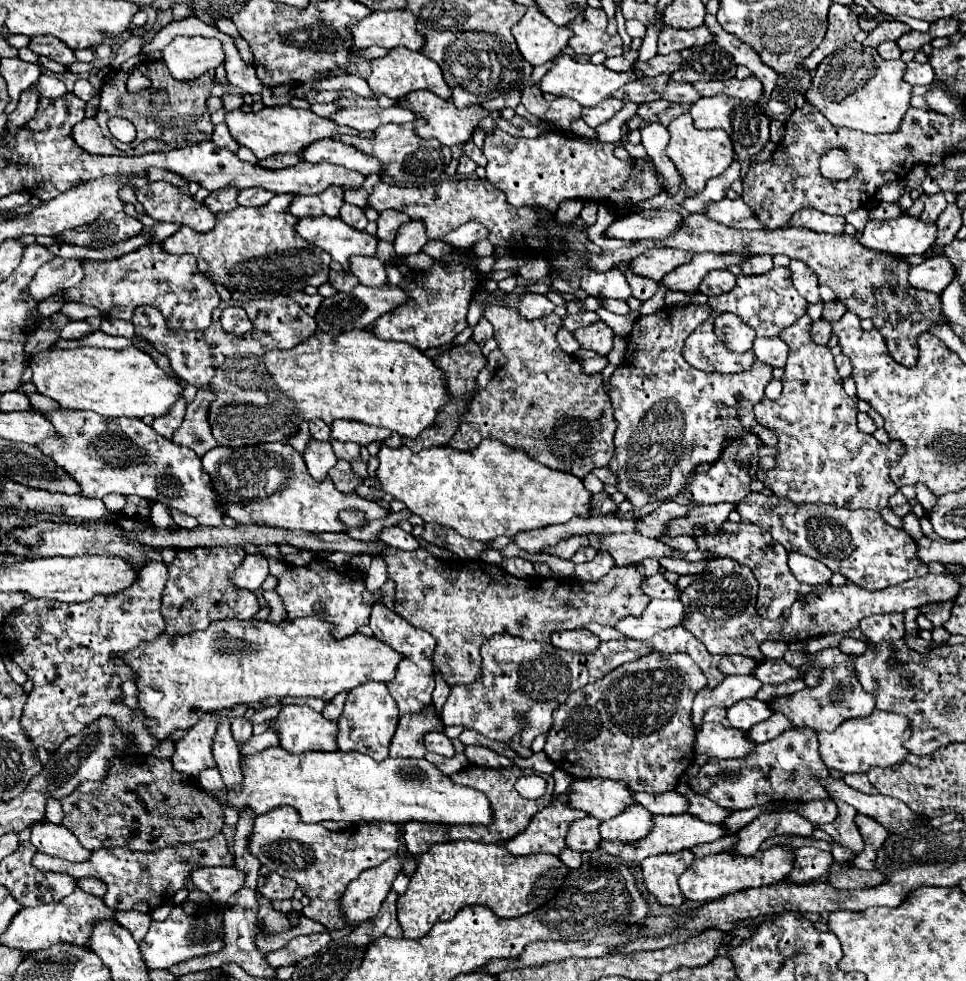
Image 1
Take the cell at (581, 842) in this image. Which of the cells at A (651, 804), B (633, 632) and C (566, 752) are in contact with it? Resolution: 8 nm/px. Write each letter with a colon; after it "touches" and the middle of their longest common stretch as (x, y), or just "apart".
A: apart
B: apart
C: apart

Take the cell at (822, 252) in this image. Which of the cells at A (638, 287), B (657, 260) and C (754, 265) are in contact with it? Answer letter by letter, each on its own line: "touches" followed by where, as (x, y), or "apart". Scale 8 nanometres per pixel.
A: touches (621, 261)
B: touches (663, 246)
C: touches (763, 253)

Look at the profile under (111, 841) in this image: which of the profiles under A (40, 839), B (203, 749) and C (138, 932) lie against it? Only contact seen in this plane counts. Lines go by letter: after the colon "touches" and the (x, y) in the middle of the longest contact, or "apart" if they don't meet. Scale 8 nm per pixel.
A: touches (76, 837)
B: touches (181, 771)
C: apart

